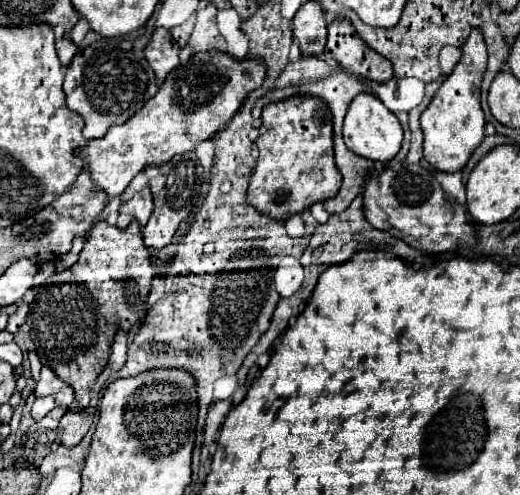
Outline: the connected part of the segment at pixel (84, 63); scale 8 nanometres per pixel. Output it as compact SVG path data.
M140 29L124 37L102 39L106 49L86 47L74 55L64 77L64 93L68 109L76 111L84 119L84 139L104 137L110 125L122 125L128 121L128 117L136 115L150 97L158 93L156 77L140 47L148 43L144 33L146 31Z

